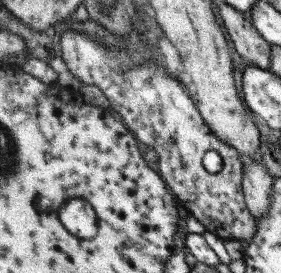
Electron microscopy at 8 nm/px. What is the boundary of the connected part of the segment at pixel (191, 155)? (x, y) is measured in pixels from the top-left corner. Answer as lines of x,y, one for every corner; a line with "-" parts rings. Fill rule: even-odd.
75,29
63,30
59,37
58,48
60,50
59,59
70,70
70,73
81,84
96,85
109,101
110,109
120,115
127,130
137,138
137,141
152,147
156,152
158,156
154,165
156,173
164,181
166,188
175,196
177,204
218,239
248,243
255,234
255,219
248,213
243,199
240,155
233,147
221,142
221,139
210,131
189,95
182,90
179,81
164,68
162,59
158,55
151,55
143,64
134,65
126,51
116,49
116,47
112,47
112,49
104,47
94,41
92,37
-
206,151
216,151
220,155
222,165
218,173
208,173
202,166
202,155

